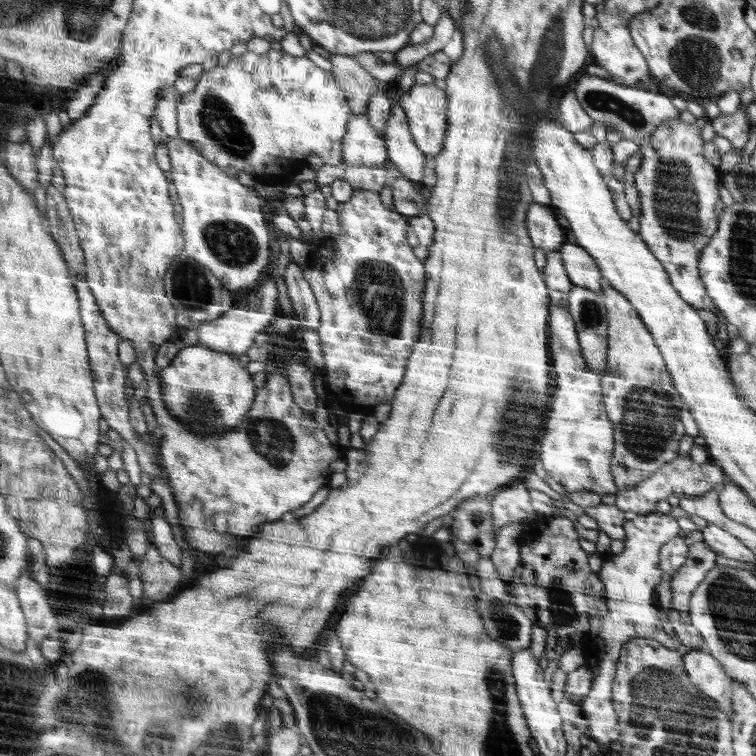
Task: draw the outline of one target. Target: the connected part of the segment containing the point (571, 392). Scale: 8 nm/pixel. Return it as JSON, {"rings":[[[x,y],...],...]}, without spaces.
{"rings":[[[552,306],[550,326],[556,392],[552,394],[548,430],[544,430],[544,440],[540,442],[540,460],[547,475],[562,484],[567,493],[588,491],[600,496],[616,494],[618,488],[611,475],[614,431],[604,408],[601,377],[590,372],[586,366],[587,361],[580,347],[578,328],[571,311]]]}

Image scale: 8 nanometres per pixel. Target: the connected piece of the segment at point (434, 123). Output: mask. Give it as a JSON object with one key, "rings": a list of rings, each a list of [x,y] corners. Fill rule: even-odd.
{"rings":[[[430,84],[414,85],[397,101],[407,112],[407,122],[415,142],[424,154],[436,156],[443,150],[447,134],[446,90]]]}

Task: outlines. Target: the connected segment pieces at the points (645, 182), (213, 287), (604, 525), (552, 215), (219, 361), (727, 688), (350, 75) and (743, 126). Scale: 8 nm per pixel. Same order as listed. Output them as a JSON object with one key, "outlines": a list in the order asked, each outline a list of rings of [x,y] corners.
{"outlines":[[[[670,119],[660,123],[640,144],[642,162],[634,172],[634,186],[640,196],[638,234],[667,269],[672,286],[696,309],[715,313],[721,318],[715,301],[707,293],[699,274],[702,250],[719,230],[725,204],[718,196],[718,170],[702,156],[704,141],[696,124]]],[[[179,252],[173,259],[163,276],[163,285],[168,300],[174,304],[176,310],[190,319],[195,328],[221,318],[226,311],[233,308],[232,298],[235,299],[233,292],[222,286],[216,276],[185,252]]],[[[566,496],[560,498],[563,501],[564,508],[576,514],[577,517],[586,514],[596,520],[597,529],[608,534],[612,540],[625,540],[624,523],[626,518],[624,517],[624,511],[620,510],[617,505],[606,505],[601,502],[594,507],[582,507],[567,500]]],[[[531,202],[527,210],[527,230],[535,248],[542,248],[546,254],[558,251],[570,240],[567,229],[559,225],[557,213],[553,207]]],[[[210,347],[183,348],[160,373],[167,411],[196,434],[222,434],[238,428],[255,399],[256,386],[248,370],[230,354]]],[[[689,649],[683,655],[683,663],[690,679],[704,694],[716,702],[717,706],[733,717],[733,688],[731,679],[722,664],[708,650]]],[[[333,54],[330,57],[332,74],[335,74],[339,85],[346,91],[350,102],[350,113],[366,113],[373,94],[387,89],[390,82],[380,81],[368,72],[356,58]]],[[[740,104],[737,112],[731,116],[721,115],[710,120],[718,136],[727,138],[732,143],[732,148],[736,152],[743,152],[748,135],[750,134],[751,122],[746,119],[744,107]]]]}

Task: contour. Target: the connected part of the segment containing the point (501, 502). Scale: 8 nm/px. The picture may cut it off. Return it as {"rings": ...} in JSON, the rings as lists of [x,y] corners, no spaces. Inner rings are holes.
{"rings":[[[514,482],[512,486],[493,494],[491,500],[492,522],[496,534],[503,526],[511,522],[518,522],[524,518],[535,519],[535,512],[530,504],[529,489],[520,482]]]}

